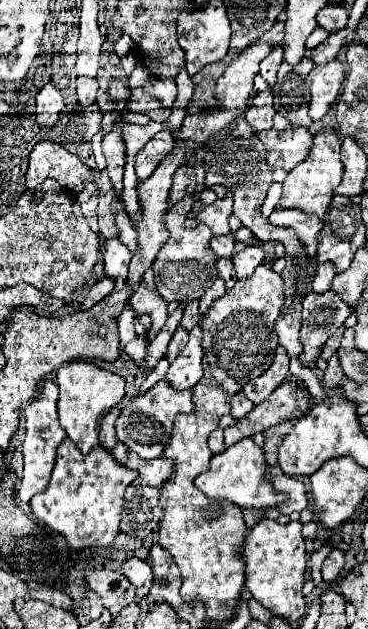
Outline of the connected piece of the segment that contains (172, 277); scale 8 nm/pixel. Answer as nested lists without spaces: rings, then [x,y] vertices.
[[[184,196],[178,204],[174,204],[166,212],[166,218],[164,218],[170,238],[164,244],[164,248],[158,252],[158,258],[152,264],[152,270],[154,270],[154,278],[156,278],[156,290],[166,302],[176,300],[176,302],[188,304],[188,302],[200,298],[206,292],[206,288],[210,288],[210,284],[218,278],[218,270],[216,270],[218,256],[210,248],[210,238],[212,238],[210,228],[204,224],[200,224],[192,230],[184,226],[184,220],[186,220],[188,212],[192,210],[194,202],[196,202],[196,196]]]

